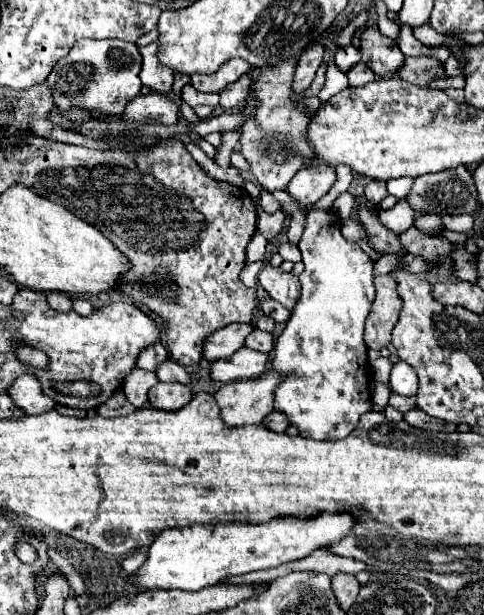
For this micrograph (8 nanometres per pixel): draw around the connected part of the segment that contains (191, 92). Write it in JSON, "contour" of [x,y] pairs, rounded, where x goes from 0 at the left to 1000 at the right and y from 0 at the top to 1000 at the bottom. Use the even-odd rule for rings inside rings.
{"contour":[[[384,138],[384,141],[376,145],[376,161],[380,161],[393,174],[405,174],[405,171],[438,171],[438,174],[450,174],[450,164],[455,164],[450,154],[413,151],[413,148],[405,148],[397,138]]]}

